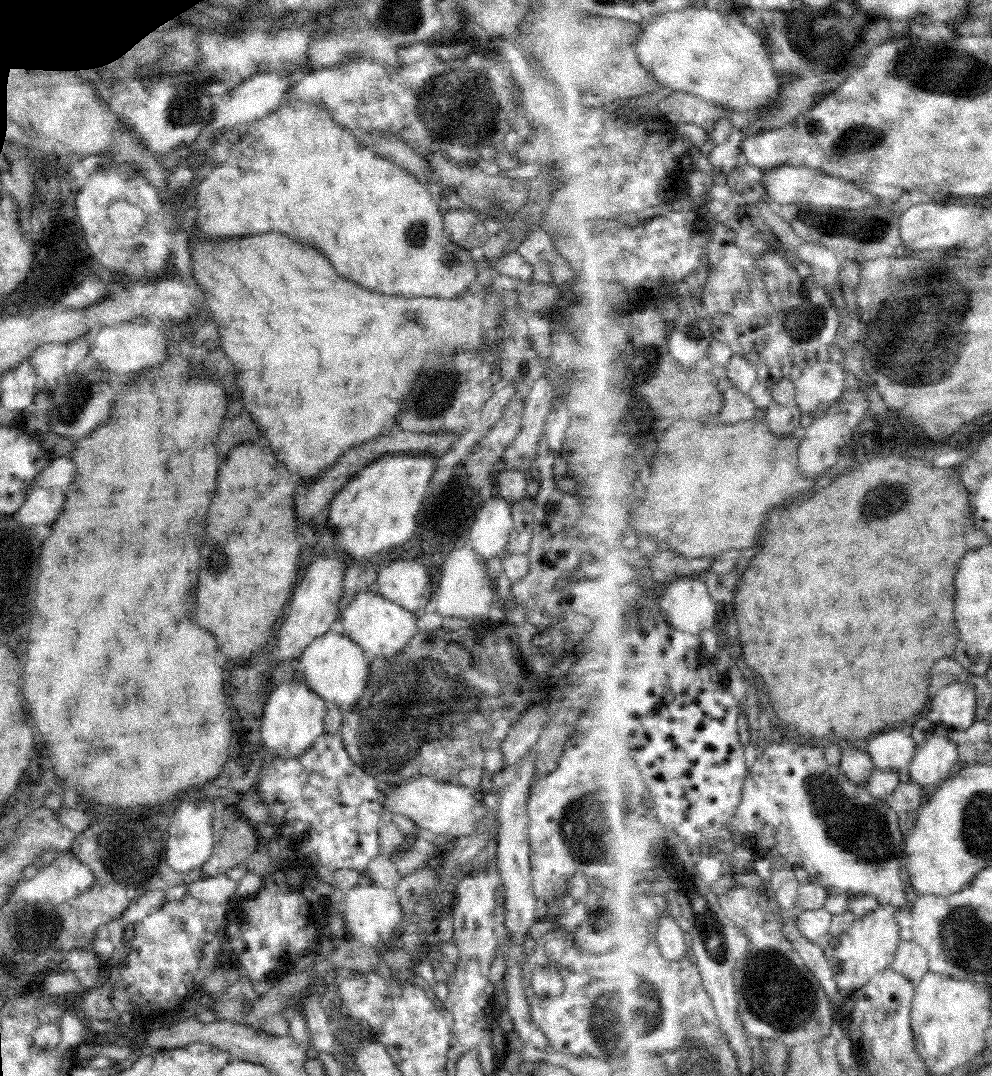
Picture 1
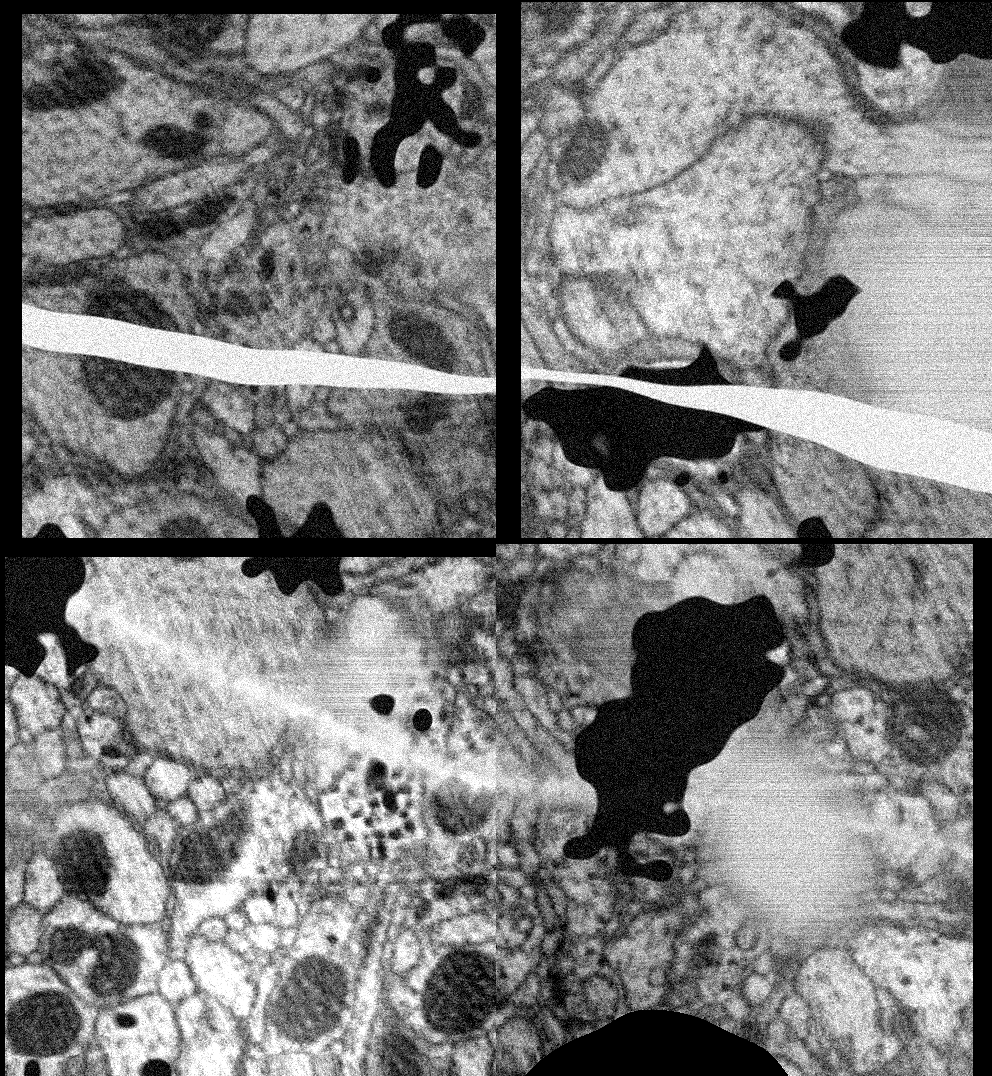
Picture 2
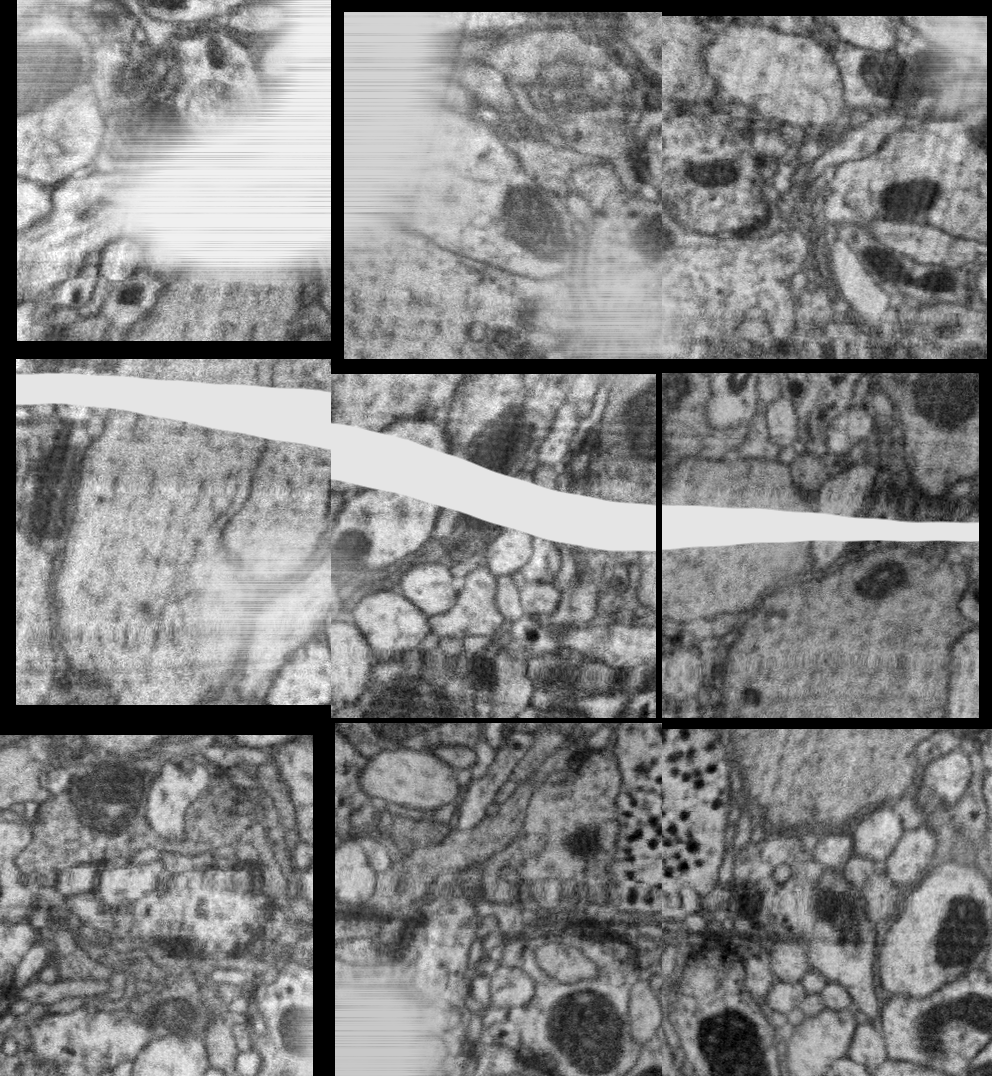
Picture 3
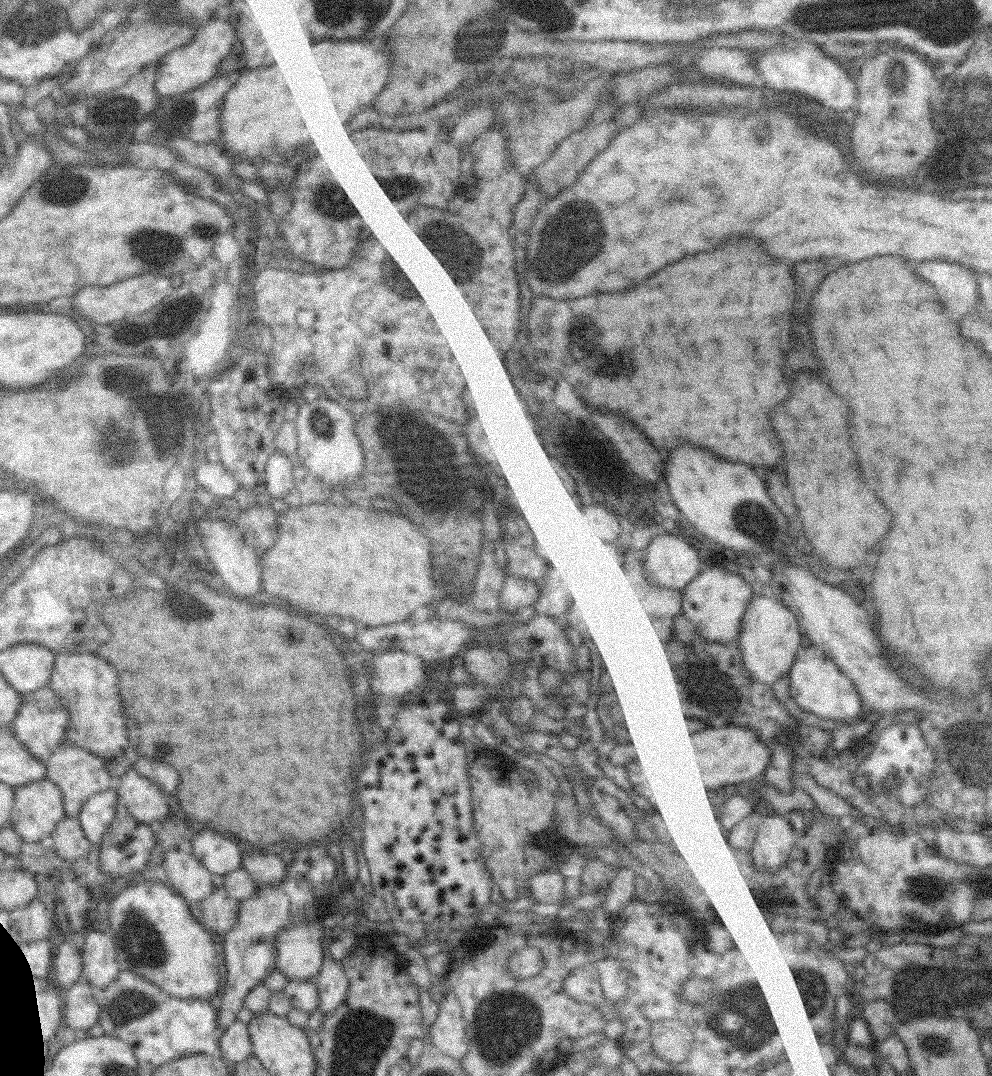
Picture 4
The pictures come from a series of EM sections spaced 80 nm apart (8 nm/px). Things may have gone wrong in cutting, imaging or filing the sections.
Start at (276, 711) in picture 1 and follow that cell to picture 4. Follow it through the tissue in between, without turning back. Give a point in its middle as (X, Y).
(815, 684)

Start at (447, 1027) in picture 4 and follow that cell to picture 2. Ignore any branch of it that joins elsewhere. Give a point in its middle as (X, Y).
(407, 952)

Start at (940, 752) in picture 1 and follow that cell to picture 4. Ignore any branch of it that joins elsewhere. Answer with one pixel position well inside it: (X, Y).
(188, 878)

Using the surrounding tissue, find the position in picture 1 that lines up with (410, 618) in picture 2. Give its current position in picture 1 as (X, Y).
(643, 611)

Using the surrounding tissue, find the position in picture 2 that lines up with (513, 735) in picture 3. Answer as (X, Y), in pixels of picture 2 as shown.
(534, 685)

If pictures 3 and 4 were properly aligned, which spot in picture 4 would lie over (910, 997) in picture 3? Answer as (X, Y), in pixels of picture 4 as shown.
(190, 994)

